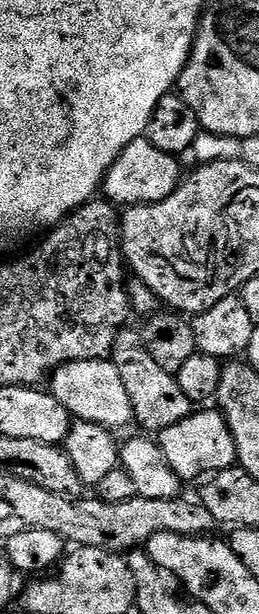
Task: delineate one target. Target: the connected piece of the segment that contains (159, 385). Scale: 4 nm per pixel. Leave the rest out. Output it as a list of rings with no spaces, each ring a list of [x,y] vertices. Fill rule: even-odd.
[[[125,326],[118,338],[114,338],[110,359],[114,366],[118,366],[118,375],[126,385],[126,394],[130,394],[133,421],[137,425],[140,423],[143,431],[159,432],[192,415],[194,406],[190,398],[182,394],[182,386],[178,386],[175,375],[162,370],[162,366],[150,358],[150,350],[146,350],[144,339],[135,327],[132,329],[132,326]]]

